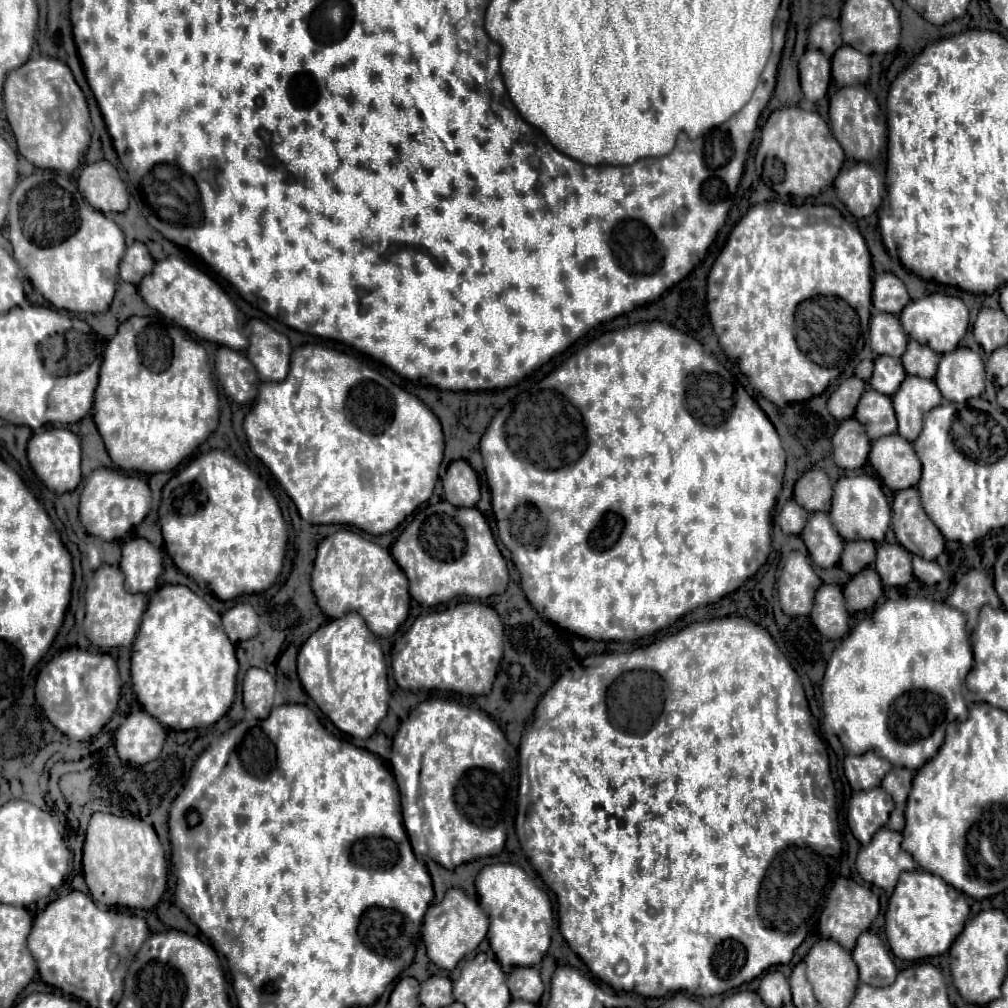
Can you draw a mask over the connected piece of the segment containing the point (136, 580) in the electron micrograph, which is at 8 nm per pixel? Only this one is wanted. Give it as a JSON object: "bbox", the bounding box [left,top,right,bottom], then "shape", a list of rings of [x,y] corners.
{"bbox":[120,537,162,593],"shape":[[[134,537],[122,543],[120,569],[126,577],[124,585],[128,593],[150,593],[158,587],[162,555],[150,541]]]}

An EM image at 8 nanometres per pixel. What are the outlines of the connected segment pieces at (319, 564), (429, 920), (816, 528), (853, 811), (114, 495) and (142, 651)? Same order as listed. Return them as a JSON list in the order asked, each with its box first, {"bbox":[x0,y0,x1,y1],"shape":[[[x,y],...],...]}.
[{"bbox":[312,529,410,637],"shape":[[[340,529],[318,545],[312,571],[312,591],[320,609],[332,617],[344,617],[356,611],[364,617],[370,631],[378,637],[390,637],[406,621],[410,611],[408,579],[388,549],[354,533]]]},{"bbox":[422,889,488,969],"shape":[[[450,889],[438,907],[430,907],[424,917],[422,937],[426,943],[426,953],[432,963],[440,969],[454,969],[460,959],[472,953],[488,933],[488,917],[474,899],[468,899],[462,889]]]},{"bbox":[800,511,844,569],"shape":[[[822,511],[812,513],[800,537],[804,539],[808,553],[818,567],[828,569],[840,561],[844,539],[838,537],[836,529],[830,523],[828,513],[822,513]]]},{"bbox":[848,787,894,845],"shape":[[[882,787],[856,793],[848,805],[848,827],[852,835],[866,845],[886,825],[892,809],[894,801]]]},{"bbox":[80,467,150,541],"shape":[[[100,467],[83,482],[80,495],[80,523],[90,535],[100,537],[104,541],[116,541],[142,523],[142,519],[150,511],[150,501],[150,487],[144,479],[124,475],[116,469]]]},{"bbox":[131,585,238,729],"shape":[[[162,585],[150,599],[131,656],[131,684],[146,713],[162,721],[168,729],[196,729],[216,723],[232,705],[236,693],[238,661],[234,645],[226,637],[220,615],[184,585]]]}]

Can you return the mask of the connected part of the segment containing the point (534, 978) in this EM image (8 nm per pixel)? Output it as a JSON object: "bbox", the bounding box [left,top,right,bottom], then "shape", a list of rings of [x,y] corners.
{"bbox":[508,967,544,1003],"shape":[[[522,967],[514,969],[508,975],[508,989],[512,999],[522,999],[522,1001],[532,1001],[538,1003],[542,993],[544,993],[544,983],[540,979],[538,969],[534,967]]]}

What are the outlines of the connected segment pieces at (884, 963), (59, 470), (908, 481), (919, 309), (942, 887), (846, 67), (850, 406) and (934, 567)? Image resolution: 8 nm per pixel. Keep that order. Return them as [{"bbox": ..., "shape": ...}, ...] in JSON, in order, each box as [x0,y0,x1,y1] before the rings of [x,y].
[{"bbox":[852,931,898,987],"shape":[[[868,931],[862,933],[862,937],[858,937],[856,947],[852,949],[852,957],[860,969],[862,983],[874,987],[886,987],[894,983],[898,969],[892,961],[890,951],[884,947],[878,935]]]},{"bbox":[27,429,80,493],"shape":[[[48,429],[44,433],[32,435],[28,441],[27,458],[40,477],[40,481],[54,493],[74,491],[80,483],[80,439],[68,429]]]},{"bbox":[870,433,922,491],"shape":[[[898,433],[872,441],[870,465],[892,491],[916,487],[922,475],[922,465],[912,443]]]},{"bbox":[900,293,970,355],"shape":[[[932,293],[918,301],[910,301],[910,305],[906,305],[906,309],[900,313],[900,321],[902,321],[902,327],[906,329],[906,333],[910,335],[910,339],[922,341],[922,345],[930,345],[930,349],[944,355],[944,353],[954,351],[958,347],[960,339],[966,335],[970,315],[968,315],[968,307],[964,305],[962,299],[942,295],[942,293]]]},{"bbox":[886,871,970,961],"shape":[[[906,871],[888,901],[886,937],[896,957],[918,961],[946,953],[969,918],[970,906],[964,893],[928,871]]]},{"bbox":[832,45,870,87],"shape":[[[842,45],[832,57],[832,77],[840,87],[864,85],[870,77],[870,59],[850,45]]]},{"bbox":[828,377,866,421],"shape":[[[850,377],[844,383],[838,385],[838,389],[832,393],[832,397],[828,399],[828,411],[834,419],[844,421],[850,419],[854,415],[856,403],[860,399],[860,395],[864,393],[866,383],[858,377]]]},{"bbox":[912,557,944,585],"shape":[[[914,557],[912,567],[914,567],[914,575],[926,585],[936,585],[944,579],[944,571],[936,561],[926,561],[922,557]]]}]

